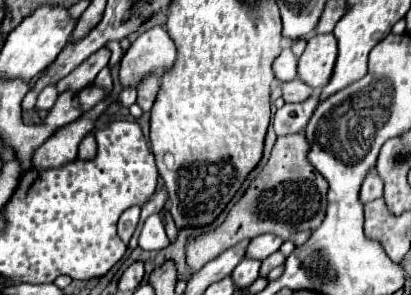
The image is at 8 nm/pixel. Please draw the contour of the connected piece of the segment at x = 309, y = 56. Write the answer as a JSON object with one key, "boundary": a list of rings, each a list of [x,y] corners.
{"boundary":[[[317,34],[309,38],[303,56],[299,58],[299,78],[311,88],[321,88],[329,82],[329,74],[333,74],[333,62],[337,60],[337,40],[333,34]]]}

